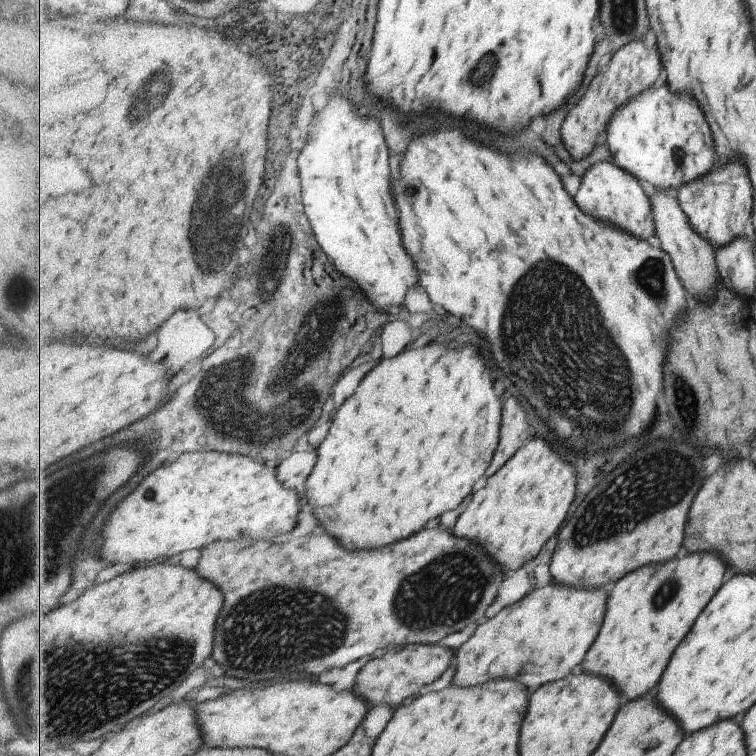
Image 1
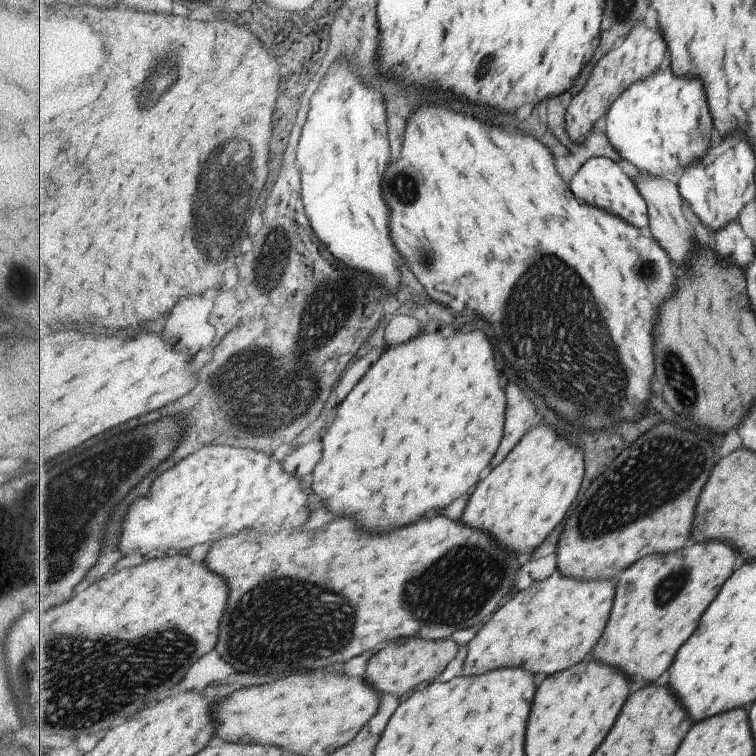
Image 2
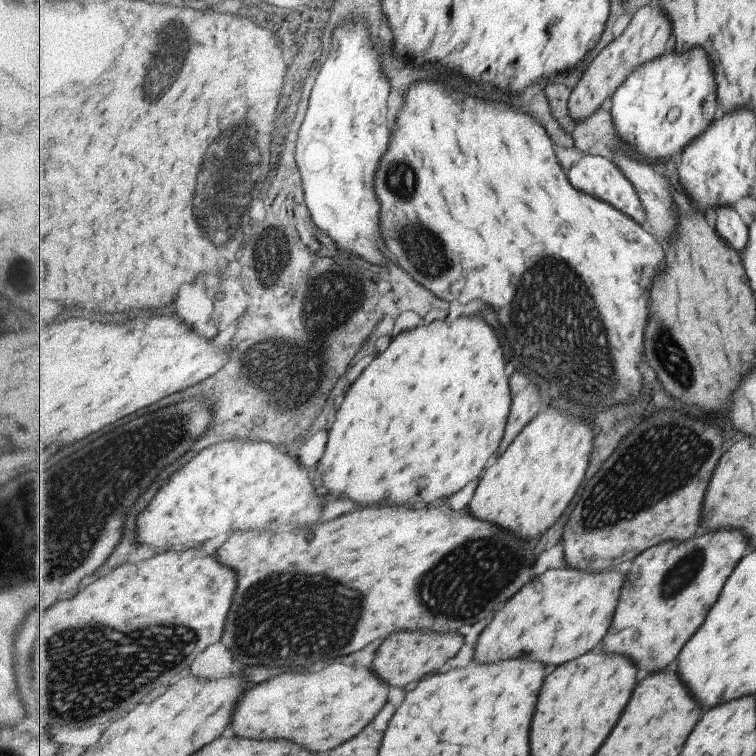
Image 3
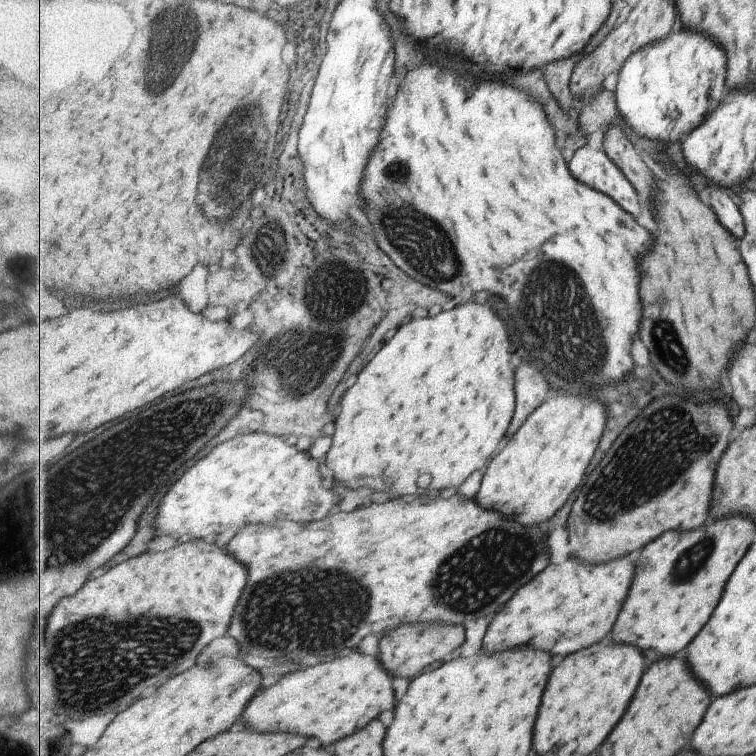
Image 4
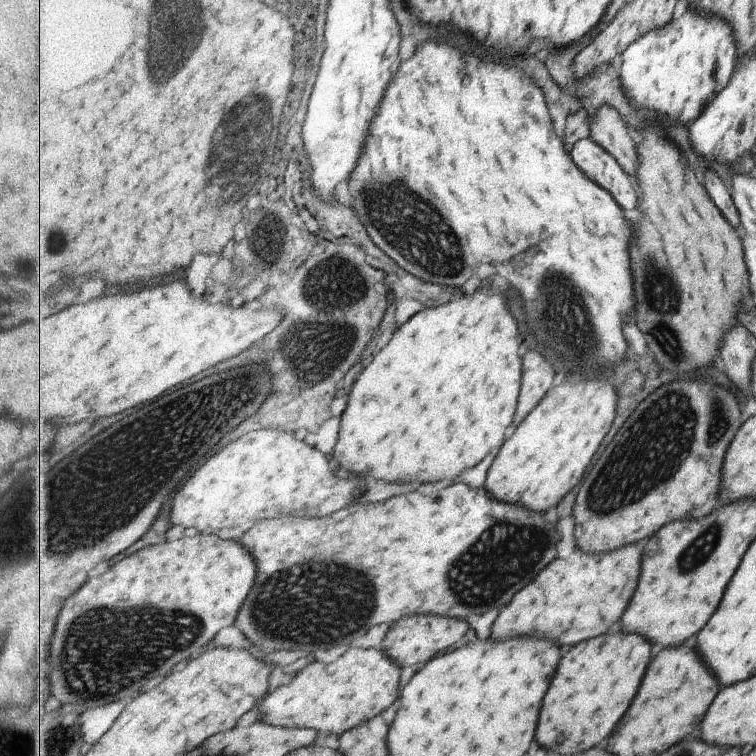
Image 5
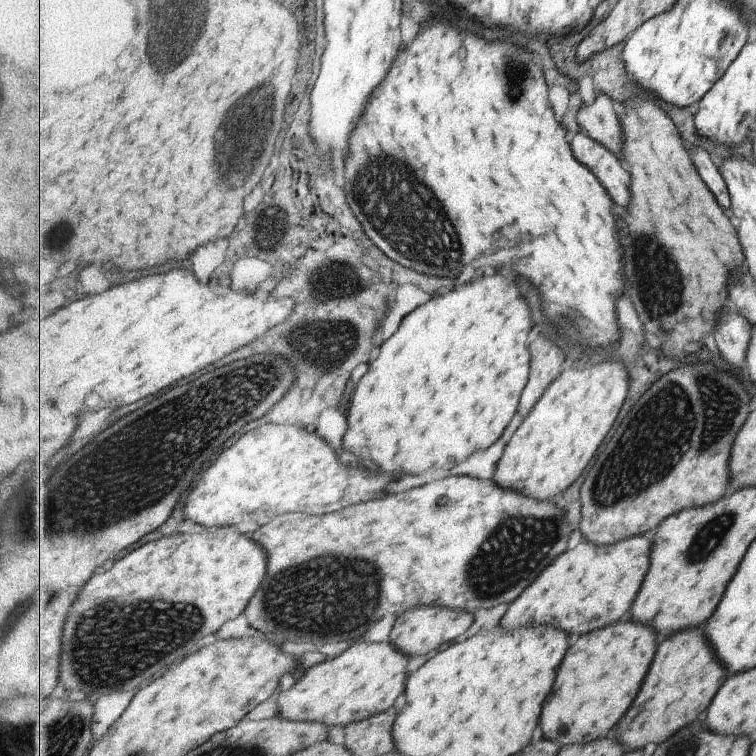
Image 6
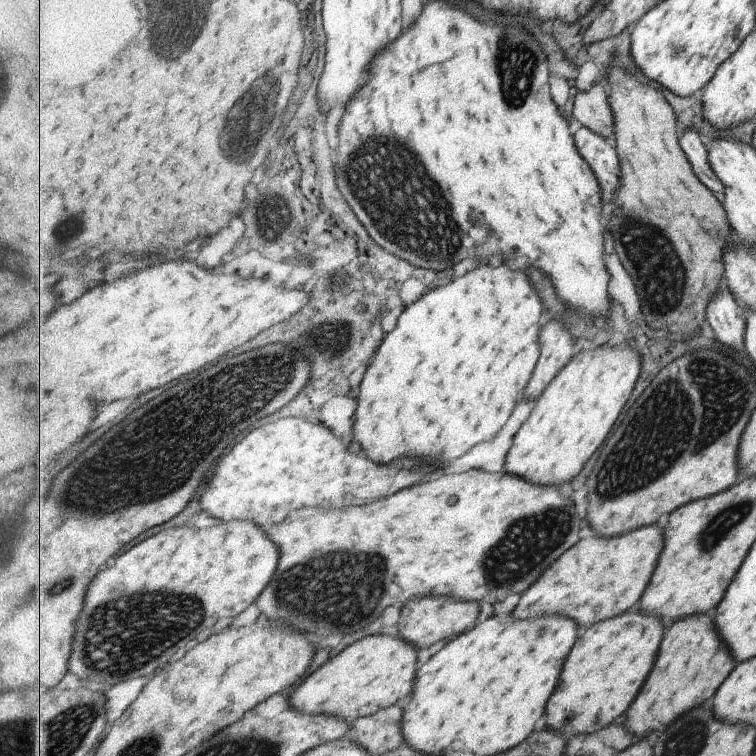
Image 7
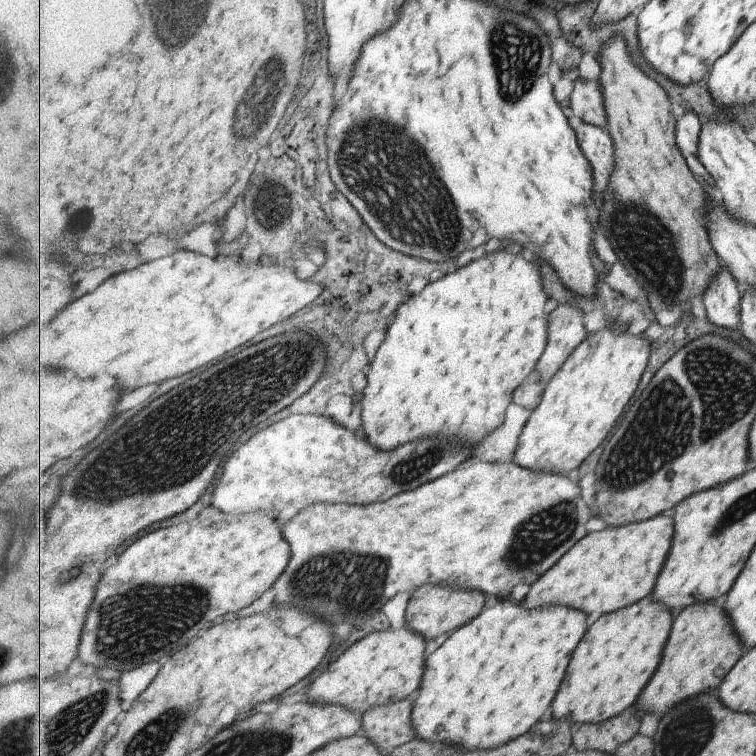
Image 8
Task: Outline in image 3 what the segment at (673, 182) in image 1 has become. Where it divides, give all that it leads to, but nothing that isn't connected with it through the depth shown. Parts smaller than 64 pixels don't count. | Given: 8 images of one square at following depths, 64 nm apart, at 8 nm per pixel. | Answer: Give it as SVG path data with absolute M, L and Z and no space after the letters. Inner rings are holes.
M701 46L689 52L673 48L669 54L641 64L629 74L611 100L611 116L617 136L643 160L654 161L647 164L656 169L658 162L670 160L679 163L685 148L705 134L713 120L723 112L723 104L717 96L715 74L713 58Z

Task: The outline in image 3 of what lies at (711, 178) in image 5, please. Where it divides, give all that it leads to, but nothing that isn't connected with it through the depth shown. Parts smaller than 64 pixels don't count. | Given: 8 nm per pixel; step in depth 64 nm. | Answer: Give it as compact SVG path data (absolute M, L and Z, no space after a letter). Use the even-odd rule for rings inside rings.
M715 206L709 212L715 212L714 215L711 215L713 217L711 222L713 225L716 225L717 232L721 234L721 238L729 240L729 244L733 244L733 248L743 250L747 246L747 242L749 242L749 230L747 230L747 224L743 222L743 218L739 216L739 212L733 206Z

